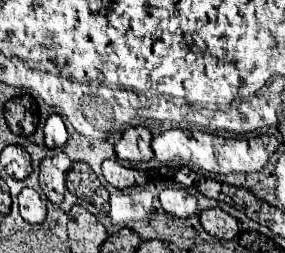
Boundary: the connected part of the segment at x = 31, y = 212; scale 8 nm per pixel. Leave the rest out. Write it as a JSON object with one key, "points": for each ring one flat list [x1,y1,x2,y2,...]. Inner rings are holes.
{"points":[[22,188,22,192,18,194,18,202,20,202,20,214,28,224,40,224,46,218,46,204,36,190]]}

